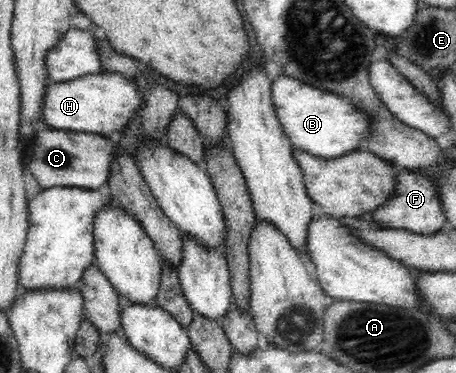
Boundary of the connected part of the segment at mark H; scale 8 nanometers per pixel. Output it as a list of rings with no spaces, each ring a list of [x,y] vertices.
[[[103,71],[83,74],[69,81],[57,82],[56,85],[47,85],[38,119],[53,129],[117,137],[125,130],[138,107],[137,85],[119,73]]]

